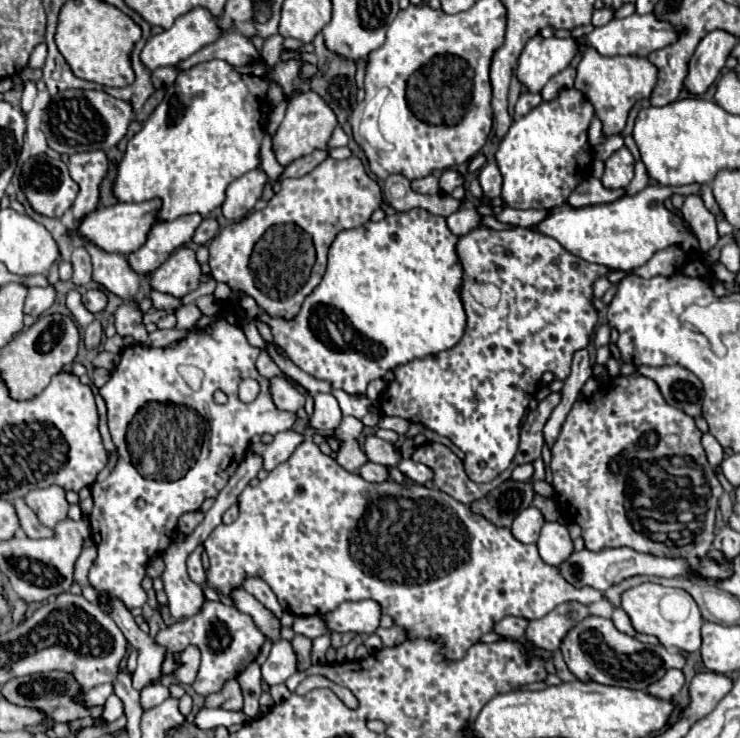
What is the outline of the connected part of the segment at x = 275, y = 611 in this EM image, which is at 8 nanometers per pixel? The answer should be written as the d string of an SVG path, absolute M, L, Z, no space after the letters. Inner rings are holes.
M249 578L249 580L245 580L243 588L245 588L245 592L249 592L253 598L257 598L257 600L273 614L273 618L281 618L283 608L281 608L281 604L277 602L277 596L273 594L273 590L271 590L261 578Z

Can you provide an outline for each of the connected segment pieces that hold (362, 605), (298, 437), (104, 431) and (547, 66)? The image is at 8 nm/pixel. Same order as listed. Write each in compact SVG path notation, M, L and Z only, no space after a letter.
M375 600L345 602L337 610L323 616L333 632L357 632L373 634L379 628L381 606Z
M285 430L279 432L271 444L257 444L255 452L263 458L263 468L273 470L281 462L285 462L301 442L303 442L303 434L295 430Z
M99 393L95 395L95 401L99 412L99 432L101 434L102 443L105 450L107 450L107 455L109 458L111 456L111 453L115 450L115 445L112 442L107 425L106 405L105 401Z
M541 34L533 36L517 62L517 78L531 92L541 92L547 80L561 70L565 70L571 58L579 52L579 42L575 38L561 40L557 36L543 38Z

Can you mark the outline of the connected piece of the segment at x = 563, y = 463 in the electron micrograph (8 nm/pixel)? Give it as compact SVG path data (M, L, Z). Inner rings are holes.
M615 376L591 398L577 400L551 448L551 456L553 490L557 492L559 508L563 516L581 526L585 548L599 552L601 548L629 546L643 554L687 560L705 556L711 550L715 512L723 488L707 462L701 432L693 418L669 406L653 380L645 376ZM669 434L679 438L675 448L665 442Z

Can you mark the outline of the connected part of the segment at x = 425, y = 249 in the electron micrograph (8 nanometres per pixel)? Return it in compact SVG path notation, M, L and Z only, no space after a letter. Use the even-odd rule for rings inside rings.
M421 208L403 212L403 214L393 214L393 216L385 216L381 222L365 222L359 228L353 230L343 230L335 242L331 244L329 250L329 264L327 270L323 274L323 280L319 282L319 286L305 298L299 314L291 320L285 318L271 318L265 310L259 310L257 320L269 324L271 332L273 332L273 342L275 346L279 346L289 360L299 366L303 372L315 376L317 380L327 380L333 384L333 388L343 388L349 394L357 394L357 392L365 392L367 384L375 378L383 378L387 370L395 370L401 364L407 364L415 358L427 356L427 354L437 354L445 348L453 348L453 344L457 344L457 340L461 340L463 332L465 332L465 310L461 308L461 298L459 298L459 286L461 286L461 262L457 260L457 252L455 252L455 244L457 244L457 236L453 236L445 224L443 216L433 216Z

